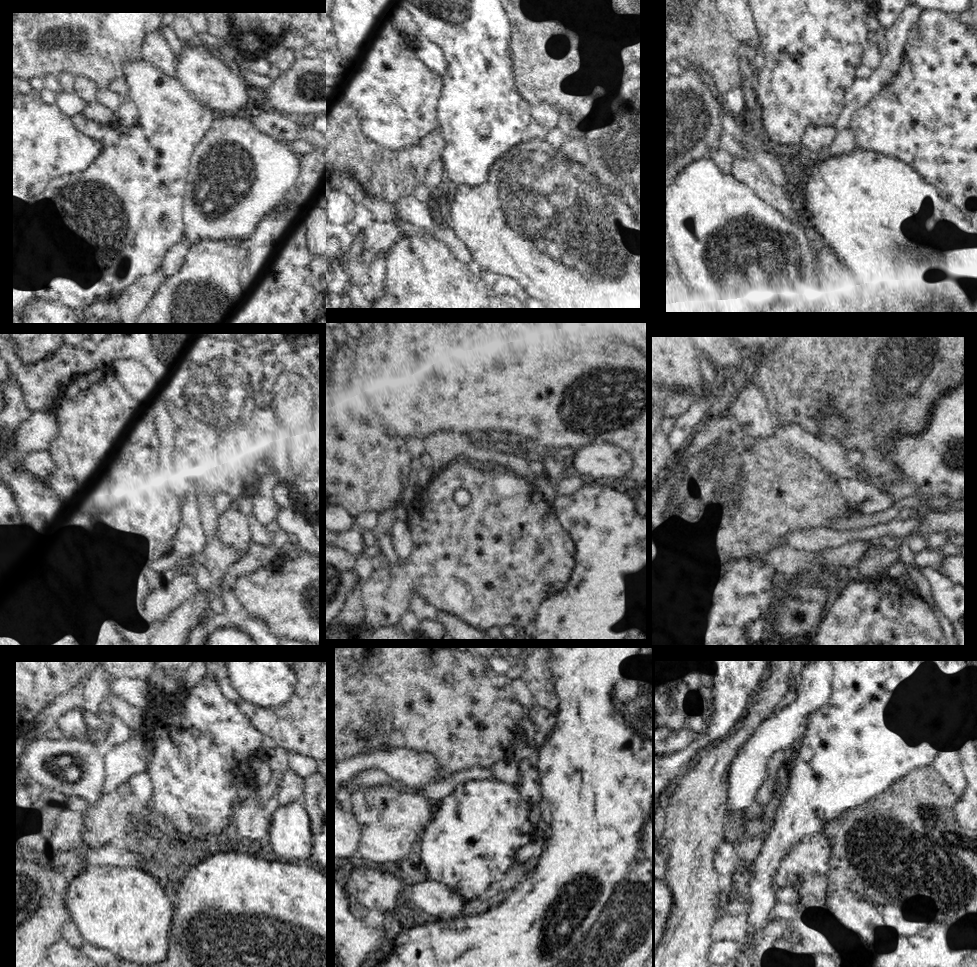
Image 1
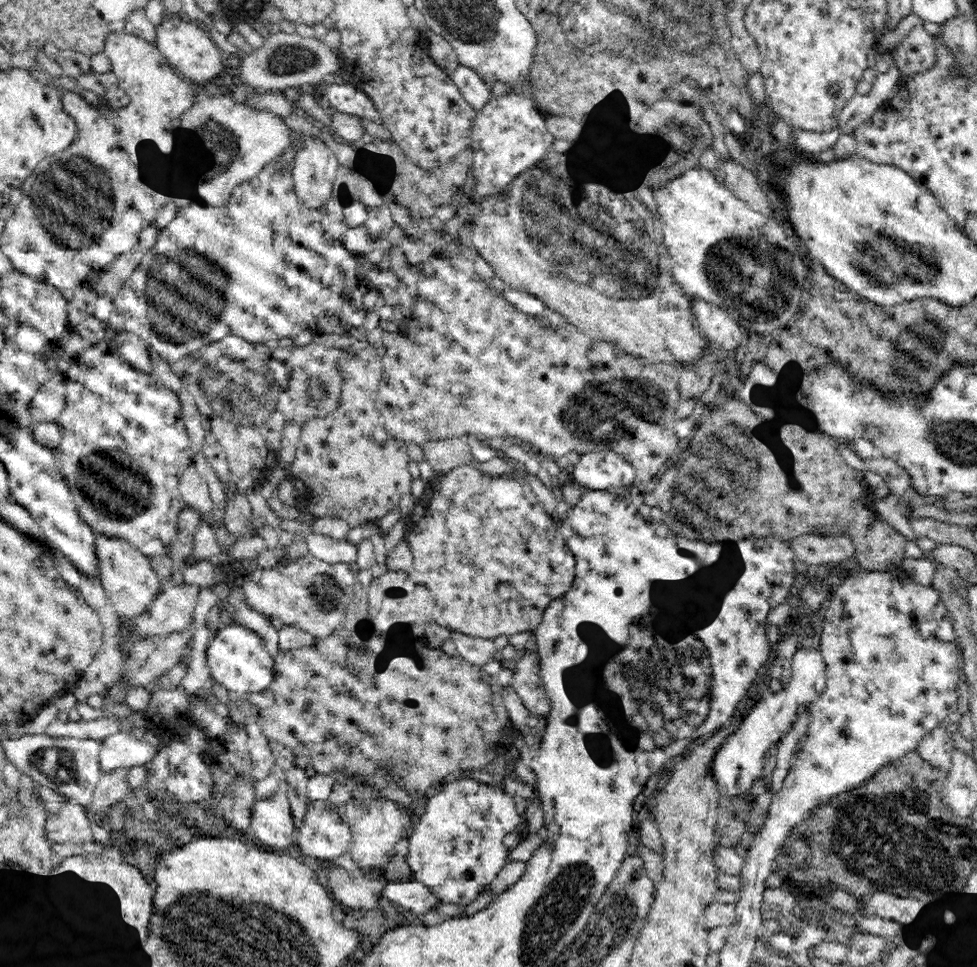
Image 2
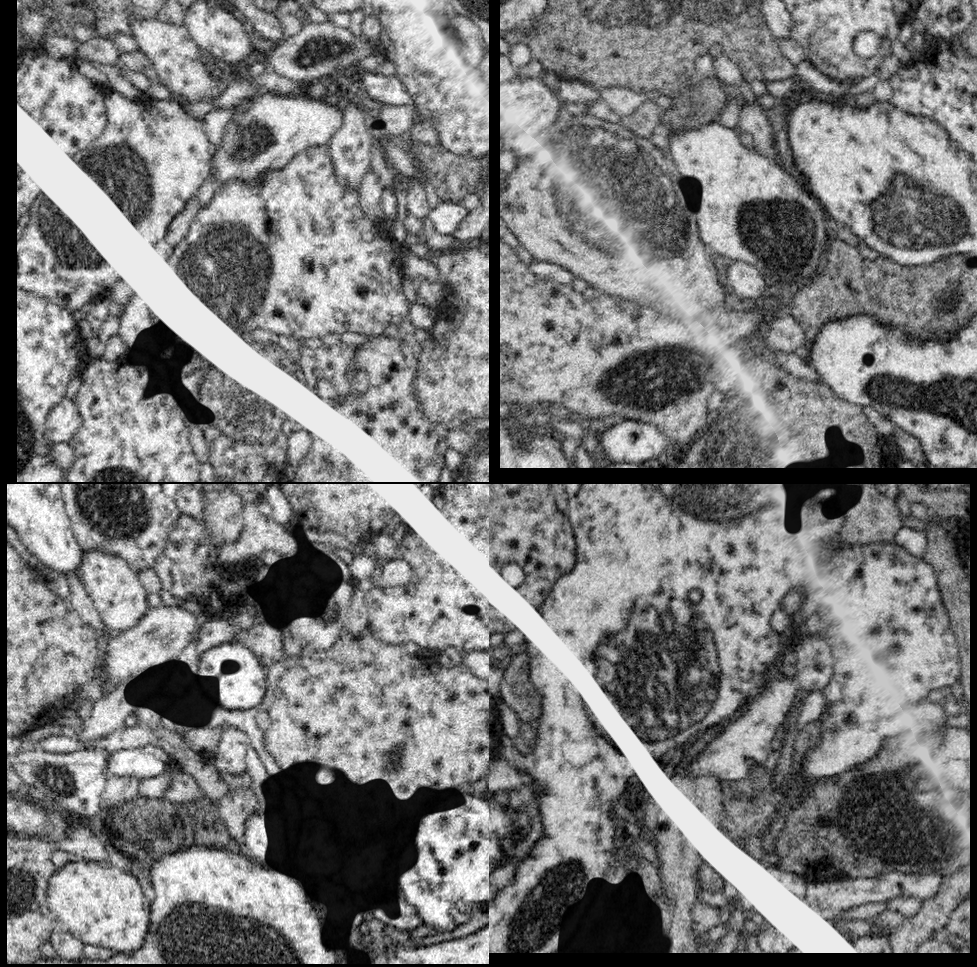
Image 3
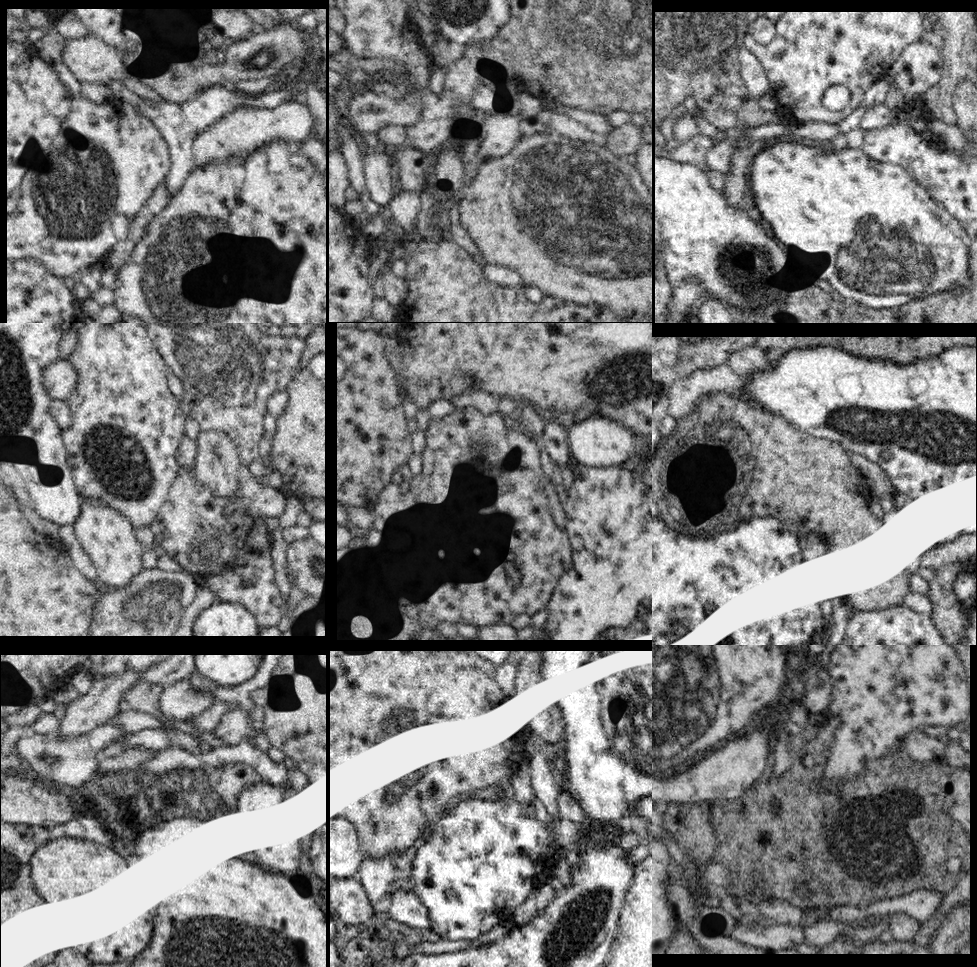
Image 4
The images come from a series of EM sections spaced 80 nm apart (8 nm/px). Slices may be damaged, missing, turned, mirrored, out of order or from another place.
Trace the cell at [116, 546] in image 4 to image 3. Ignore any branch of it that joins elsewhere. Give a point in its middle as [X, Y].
[116, 589]

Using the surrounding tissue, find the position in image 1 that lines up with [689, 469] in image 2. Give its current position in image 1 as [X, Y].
[679, 478]

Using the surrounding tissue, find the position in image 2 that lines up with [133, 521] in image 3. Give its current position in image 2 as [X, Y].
[140, 501]

